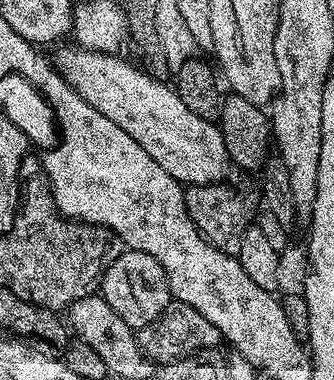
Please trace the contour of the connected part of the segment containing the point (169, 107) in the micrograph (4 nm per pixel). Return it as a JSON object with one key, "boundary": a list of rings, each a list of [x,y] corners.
{"boundary":[[[69,47],[52,56],[58,73],[72,86],[72,90],[76,90],[76,94],[80,94],[80,98],[84,98],[84,102],[88,102],[88,106],[100,110],[104,118],[116,122],[124,134],[129,134],[137,144],[144,146],[144,151],[152,154],[156,163],[164,166],[164,170],[168,170],[179,184],[216,184],[227,179],[226,147],[222,129],[215,121],[192,114],[169,83],[151,76],[141,67],[138,69],[125,64],[119,55]]]}

